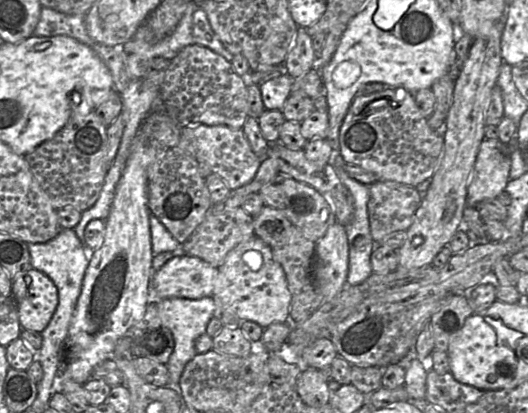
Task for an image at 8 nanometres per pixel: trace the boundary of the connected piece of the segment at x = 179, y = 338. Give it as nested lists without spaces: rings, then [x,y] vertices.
[[[213,296],[201,299],[168,298],[157,300],[158,315],[162,323],[169,328],[174,338],[174,350],[166,366],[169,371],[169,384],[178,390],[179,380],[186,364],[198,353],[195,349],[196,339],[206,333],[207,324],[216,315],[220,318],[220,307]]]

